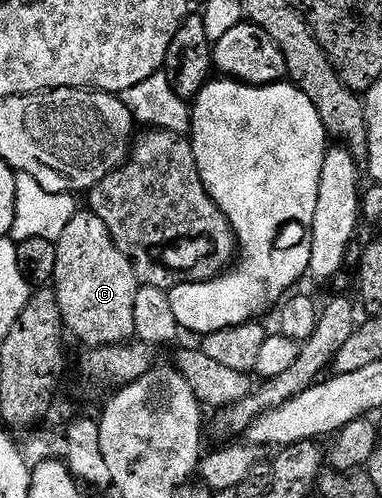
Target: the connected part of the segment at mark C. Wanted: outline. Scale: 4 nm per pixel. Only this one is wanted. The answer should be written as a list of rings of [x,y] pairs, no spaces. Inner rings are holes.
[[[81,209],[66,224],[66,232],[56,243],[56,255],[58,264],[54,268],[54,289],[58,308],[62,312],[67,333],[72,334],[80,342],[85,342],[85,347],[118,346],[131,342],[136,338],[134,328],[134,296],[142,285],[137,278],[132,261],[114,244],[110,236],[110,228],[91,209]]]

